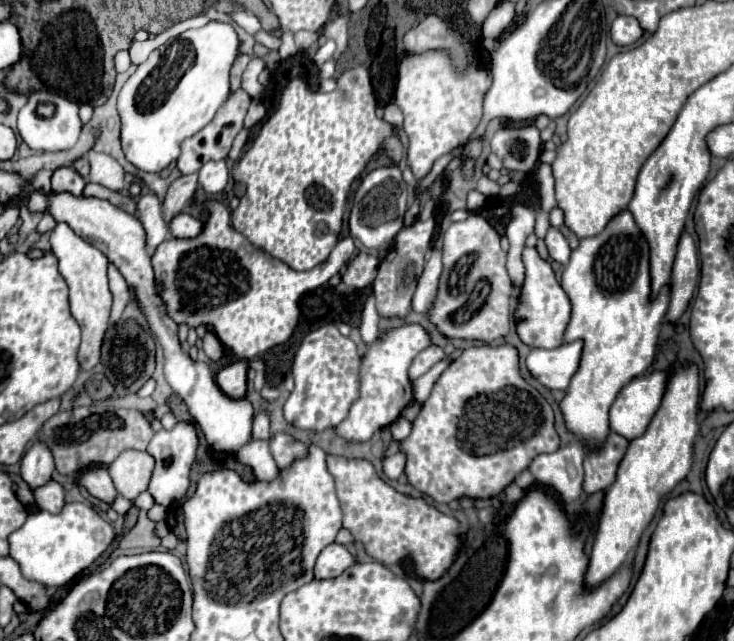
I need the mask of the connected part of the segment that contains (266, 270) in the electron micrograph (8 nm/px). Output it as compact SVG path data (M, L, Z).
M207 203L209 219L205 229L195 239L171 239L157 247L153 255L155 279L161 285L161 297L167 313L175 323L211 327L219 341L233 351L239 363L229 363L217 373L217 385L233 399L245 397L247 391L247 363L263 351L285 343L299 321L299 299L321 285L325 285L356 253L353 239L348 236L333 249L327 261L309 269L293 271L283 261L271 257L267 251L251 245L231 225L231 213L225 205Z

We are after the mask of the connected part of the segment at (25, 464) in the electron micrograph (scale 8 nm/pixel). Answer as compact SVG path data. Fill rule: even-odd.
M35 441L21 461L21 477L29 483L31 489L35 489L51 479L53 469L55 465L53 453L49 453L49 445L41 445L41 441Z

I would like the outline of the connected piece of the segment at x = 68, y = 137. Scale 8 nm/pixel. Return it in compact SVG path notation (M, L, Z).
M37 91L29 95L29 101L19 111L17 119L17 131L23 137L23 141L35 149L35 151L65 151L71 149L81 133L81 119L79 119L79 105L49 93L49 91Z

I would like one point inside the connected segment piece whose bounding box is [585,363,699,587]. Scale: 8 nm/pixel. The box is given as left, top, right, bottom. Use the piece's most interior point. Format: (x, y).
(655, 462)

